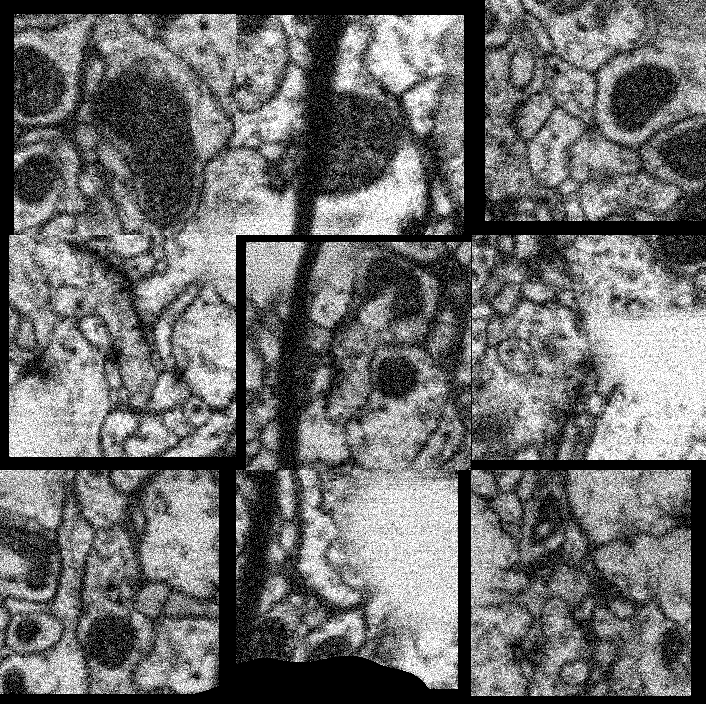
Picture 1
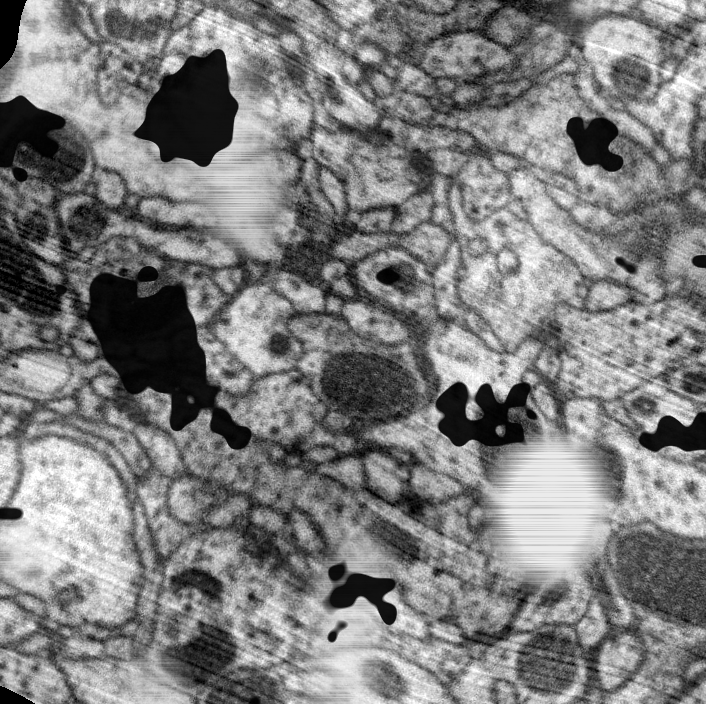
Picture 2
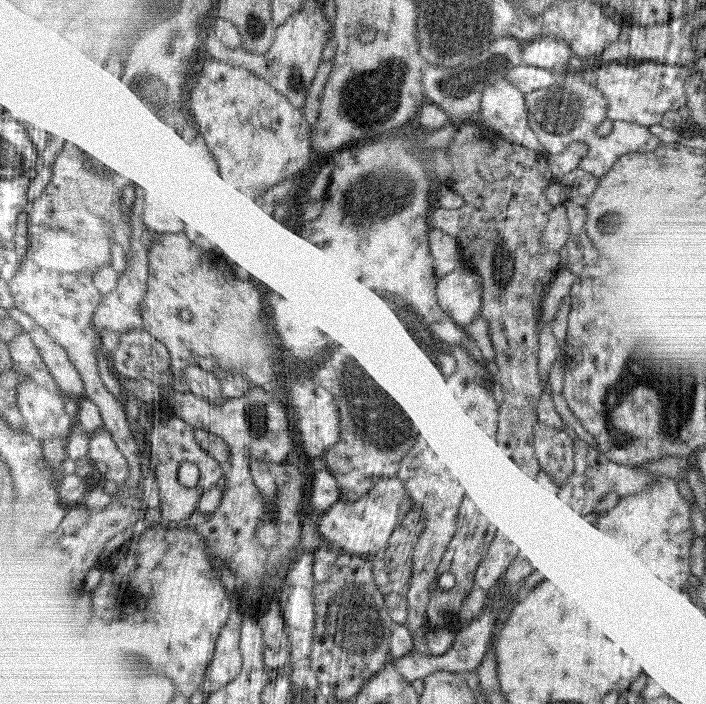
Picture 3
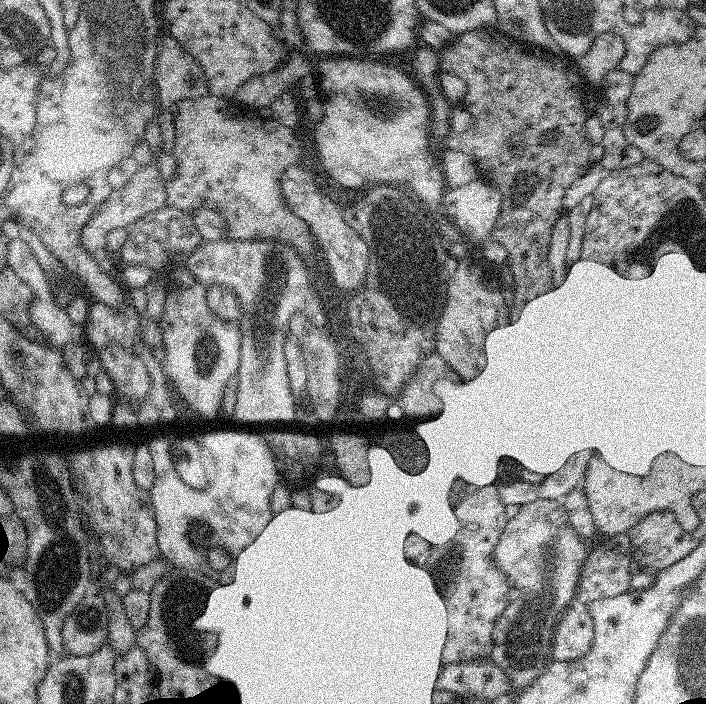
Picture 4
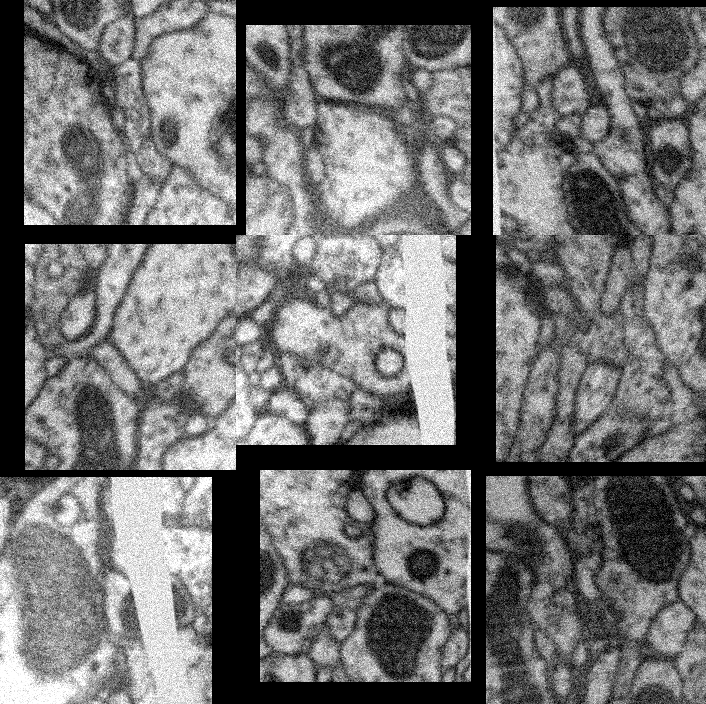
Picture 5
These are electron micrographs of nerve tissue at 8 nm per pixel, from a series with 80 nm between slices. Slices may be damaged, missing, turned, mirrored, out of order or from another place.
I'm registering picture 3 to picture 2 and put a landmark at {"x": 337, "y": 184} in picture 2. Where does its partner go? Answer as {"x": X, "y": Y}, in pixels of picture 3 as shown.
{"x": 205, "y": 490}

